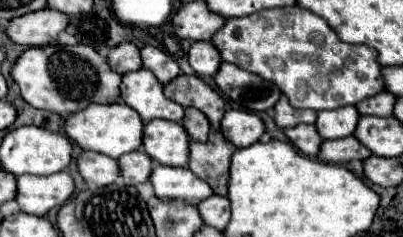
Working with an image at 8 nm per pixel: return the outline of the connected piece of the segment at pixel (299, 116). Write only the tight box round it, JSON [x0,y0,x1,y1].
[274,95,316,129]

